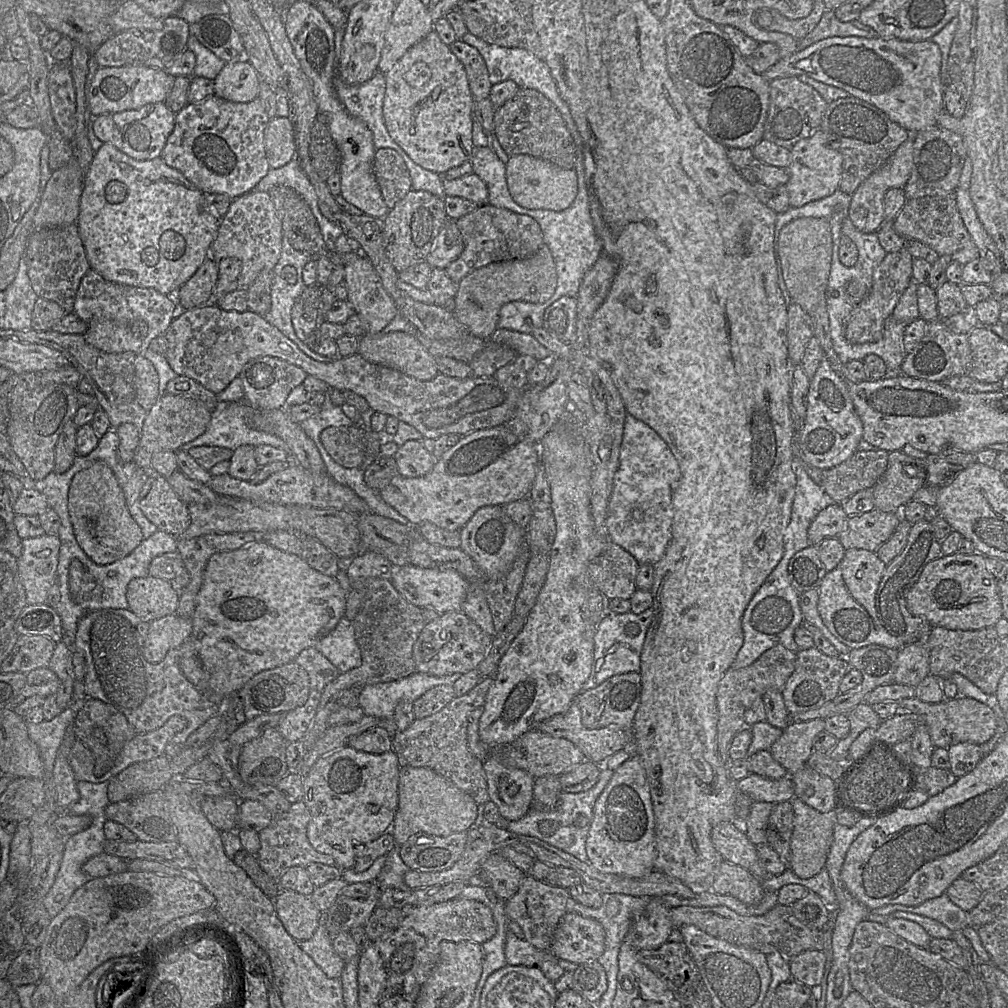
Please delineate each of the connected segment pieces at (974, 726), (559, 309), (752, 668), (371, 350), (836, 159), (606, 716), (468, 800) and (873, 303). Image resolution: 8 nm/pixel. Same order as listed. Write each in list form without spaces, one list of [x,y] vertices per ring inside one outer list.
[[[957,696],[936,704],[923,702],[916,697],[901,699],[897,702],[900,707],[899,712],[915,713],[922,717],[922,722],[926,724],[935,748],[948,749],[960,742],[981,745],[991,739],[997,729],[993,710],[988,705],[970,697]]]
[[[563,296],[550,305],[543,316],[543,328],[554,338],[565,344],[573,344],[577,338],[577,299]]]
[[[776,645],[765,651],[751,665],[741,668],[729,668],[719,682],[716,696],[717,710],[719,714],[717,724],[717,748],[721,761],[727,765],[729,748],[733,738],[745,728],[745,712],[755,700],[762,699],[766,691],[774,689],[782,691],[787,680],[795,669],[796,653],[782,645]]]
[[[404,332],[364,335],[358,353],[368,362],[394,368],[421,381],[429,381],[440,372],[436,358],[415,335]]]
[[[821,128],[793,145],[790,149],[790,164],[787,167],[789,180],[785,184],[790,207],[802,207],[832,195],[839,189],[842,164],[842,155],[829,146],[827,135]]]
[[[629,672],[615,675],[596,688],[581,691],[574,702],[577,702],[580,708],[582,724],[588,729],[620,726],[629,730],[629,741],[626,743],[624,751],[631,757],[638,756],[638,744],[633,733],[633,722],[641,702],[641,690],[640,673]]]
[[[401,767],[398,794],[398,808],[390,829],[397,846],[403,845],[418,833],[445,837],[468,831],[473,828],[478,816],[479,805],[474,799],[430,768]]]
[[[906,246],[886,254],[874,271],[871,290],[845,320],[844,335],[849,342],[864,344],[882,339],[885,320],[893,314],[901,295],[912,279],[913,259]]]

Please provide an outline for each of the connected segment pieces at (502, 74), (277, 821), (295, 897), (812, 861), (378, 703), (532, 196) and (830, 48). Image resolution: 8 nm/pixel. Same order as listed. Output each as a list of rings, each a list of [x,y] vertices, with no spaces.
[[[467,32],[460,40],[473,46],[480,52],[486,63],[489,72],[489,79],[492,84],[496,84],[505,80],[512,80],[519,88],[534,89],[546,96],[559,111],[568,131],[572,135],[576,145],[579,147],[582,153],[582,139],[580,133],[573,120],[567,103],[559,94],[557,85],[551,75],[550,68],[545,61],[538,59],[530,51],[523,48],[507,48],[488,44],[470,32]]]
[[[303,801],[293,803],[288,811],[274,816],[268,827],[259,832],[260,850],[257,859],[261,868],[273,879],[279,880],[283,874],[294,866],[307,867],[312,863],[336,866],[335,859],[318,852],[310,844],[307,828],[311,820],[310,811]]]
[[[281,890],[274,903],[285,930],[297,942],[309,940],[324,919],[325,913],[316,907],[311,895]]]
[[[796,796],[791,799],[791,803],[794,810],[794,828],[790,841],[791,855],[788,868],[799,878],[809,879],[825,868],[836,822],[833,813],[821,813]]]
[[[416,671],[399,680],[365,685],[359,695],[359,706],[365,715],[381,719],[378,726],[386,728],[393,737],[398,731],[393,717],[399,702],[413,703],[435,686],[454,685],[462,675],[433,676]]]
[[[513,155],[506,163],[506,182],[510,196],[521,207],[562,211],[570,207],[578,193],[574,169],[565,169],[530,155]]]
[[[829,37],[780,59],[762,75],[769,82],[805,75],[840,88],[874,105],[910,133],[916,133],[937,125],[938,115],[943,109],[941,61],[940,48],[931,39],[906,41],[879,37]]]

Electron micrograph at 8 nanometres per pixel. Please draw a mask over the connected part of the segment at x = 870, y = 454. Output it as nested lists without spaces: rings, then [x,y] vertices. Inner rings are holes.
[[[886,450],[856,451],[841,464],[820,469],[802,462],[811,479],[819,485],[835,503],[842,503],[857,492],[872,488],[888,463]]]

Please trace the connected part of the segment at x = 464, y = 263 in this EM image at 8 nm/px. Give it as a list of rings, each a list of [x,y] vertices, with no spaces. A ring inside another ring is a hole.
[[[490,204],[479,205],[476,210],[456,219],[455,222],[462,235],[464,248],[460,256],[445,270],[457,285],[476,269],[493,262],[531,257],[544,244],[540,225],[531,216]]]

